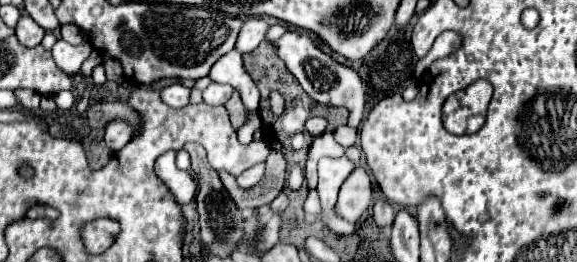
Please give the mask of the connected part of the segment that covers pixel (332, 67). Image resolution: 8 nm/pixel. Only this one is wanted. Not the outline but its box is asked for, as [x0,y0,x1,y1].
[275,31,365,129]

